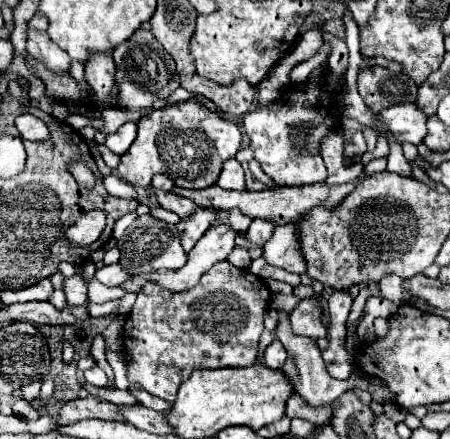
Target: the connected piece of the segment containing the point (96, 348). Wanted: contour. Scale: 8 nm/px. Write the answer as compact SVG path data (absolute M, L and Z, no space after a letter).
M98 334L93 338L90 353L95 358L95 361L97 361L97 365L107 373L107 377L109 377L109 381L111 381L111 379L113 379L113 369L111 369L111 365L107 363L104 349L104 337L102 334Z

